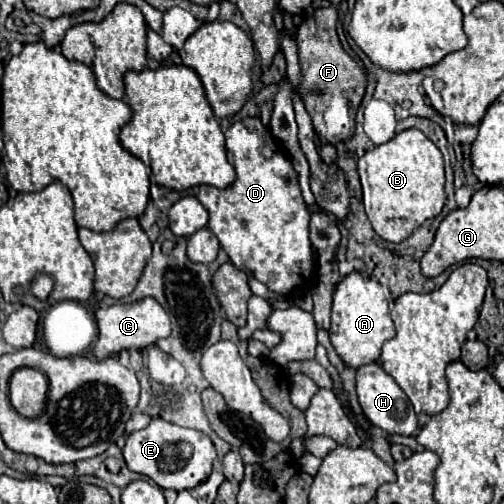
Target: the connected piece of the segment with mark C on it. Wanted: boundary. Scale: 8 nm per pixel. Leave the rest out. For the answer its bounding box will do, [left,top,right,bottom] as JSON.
[93,298,171,360]

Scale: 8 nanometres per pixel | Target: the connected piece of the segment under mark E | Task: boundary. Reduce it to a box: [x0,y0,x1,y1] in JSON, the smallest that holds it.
[123,418,217,490]

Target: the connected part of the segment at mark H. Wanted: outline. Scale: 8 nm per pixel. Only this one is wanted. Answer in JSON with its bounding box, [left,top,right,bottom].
[357,364,417,436]

